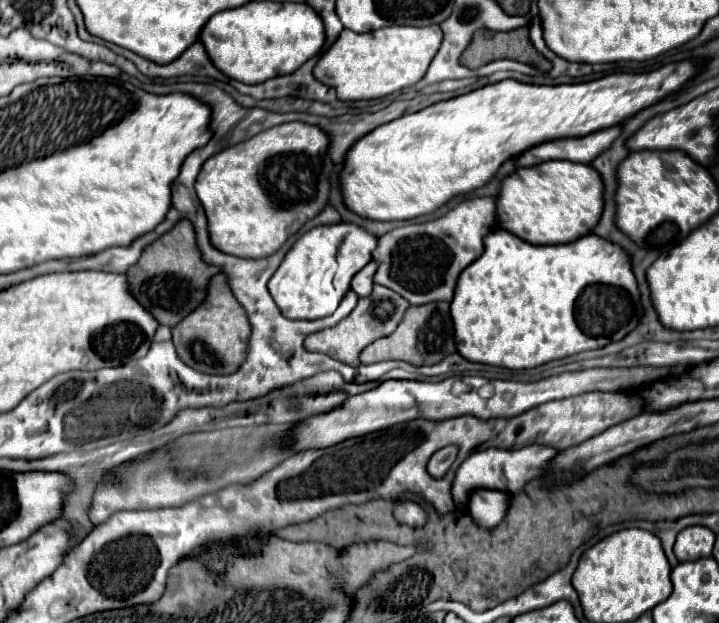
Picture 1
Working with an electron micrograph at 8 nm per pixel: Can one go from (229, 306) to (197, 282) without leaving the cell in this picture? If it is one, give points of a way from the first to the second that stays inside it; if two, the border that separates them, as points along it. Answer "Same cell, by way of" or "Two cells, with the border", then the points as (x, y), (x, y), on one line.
Two cells, with the border (172, 328), (176, 327), (180, 320), (186, 319), (187, 315), (190, 315), (201, 303), (204, 303), (204, 300), (207, 298), (210, 280), (222, 272)

